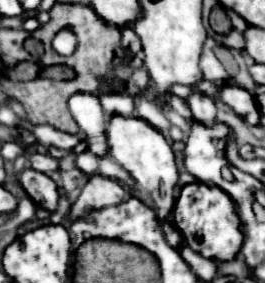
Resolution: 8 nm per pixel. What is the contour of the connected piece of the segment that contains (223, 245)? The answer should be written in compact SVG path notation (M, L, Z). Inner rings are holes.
M201 182L183 186L173 206L173 220L177 230L183 236L183 242L205 258L211 258L217 262L233 260L241 248L241 240L243 240L241 220L235 212L233 200L229 200L229 194L221 192L221 188L205 186Z

